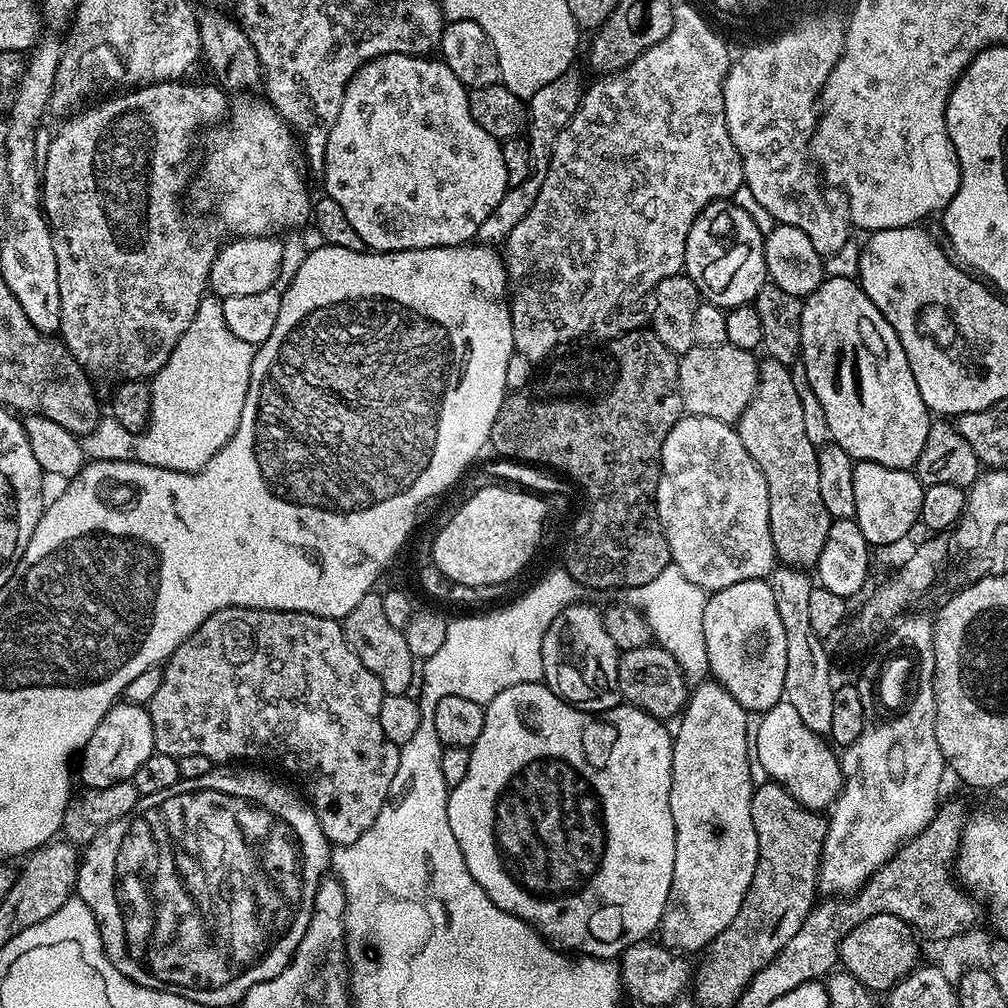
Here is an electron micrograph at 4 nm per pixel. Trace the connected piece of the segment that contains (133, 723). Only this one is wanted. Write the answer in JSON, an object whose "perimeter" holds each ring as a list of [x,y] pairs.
{"perimeter":[[[117,702],[102,718],[102,722],[98,722],[94,734],[90,734],[86,746],[79,753],[79,783],[85,788],[105,788],[131,780],[134,770],[138,770],[138,766],[142,766],[142,762],[146,762],[146,758],[150,758],[155,751],[154,726],[150,722],[147,707]]]}

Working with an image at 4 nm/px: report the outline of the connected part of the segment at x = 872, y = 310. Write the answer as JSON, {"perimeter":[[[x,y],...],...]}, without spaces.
{"perimeter":[[[829,275],[803,301],[799,359],[818,402],[822,402],[831,443],[842,446],[856,462],[869,460],[891,468],[915,469],[922,446],[926,446],[930,413],[922,394],[918,394],[918,382],[914,382],[906,350],[902,350],[894,326],[886,322],[853,277]]]}

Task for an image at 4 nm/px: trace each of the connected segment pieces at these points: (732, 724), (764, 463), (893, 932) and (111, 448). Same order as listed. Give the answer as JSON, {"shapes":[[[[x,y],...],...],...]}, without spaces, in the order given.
{"shapes":[[[[708,678],[691,689],[688,703],[678,720],[680,725],[674,728],[670,782],[670,814],[674,818],[676,835],[674,874],[660,919],[658,936],[669,948],[684,954],[707,949],[711,940],[718,938],[718,934],[722,934],[722,930],[734,922],[758,866],[758,834],[754,830],[754,818],[750,818],[750,802],[754,791],[751,766],[754,760],[750,755],[748,714],[748,709],[734,702],[734,694],[730,694],[730,690]]],[[[767,358],[761,359],[759,365],[758,386],[734,427],[742,438],[742,446],[746,446],[750,458],[754,458],[766,478],[766,490],[770,498],[770,538],[774,542],[777,561],[797,570],[812,570],[822,554],[822,546],[826,546],[826,534],[830,534],[833,522],[832,515],[822,502],[818,486],[818,445],[810,442],[806,434],[802,402],[798,398],[798,390],[794,390],[791,367]]],[[[874,914],[874,918],[866,918],[866,922],[858,922],[858,926],[854,926],[854,930],[850,930],[846,938],[842,938],[838,960],[843,971],[858,978],[858,982],[862,982],[862,986],[866,986],[869,992],[884,994],[904,976],[909,976],[912,969],[917,967],[919,960],[916,959],[920,956],[919,942],[921,943],[912,925],[902,922],[900,918],[894,918],[892,914]]],[[[215,299],[200,301],[200,309],[182,338],[174,346],[167,362],[151,377],[152,408],[148,411],[148,422],[142,430],[122,426],[110,414],[101,415],[93,429],[80,437],[80,445],[88,460],[133,460],[175,472],[196,472],[226,444],[240,424],[242,406],[250,382],[254,345],[236,338],[230,332],[222,316],[218,314]]]]}

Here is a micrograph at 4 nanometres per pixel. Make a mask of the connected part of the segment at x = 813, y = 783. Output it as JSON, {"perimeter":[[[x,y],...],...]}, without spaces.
{"perimeter":[[[785,700],[761,715],[758,732],[754,737],[754,756],[765,775],[783,785],[798,803],[819,812],[829,809],[835,803],[844,782],[839,757],[832,752],[834,750],[829,743],[823,740],[802,722],[798,710]]]}

